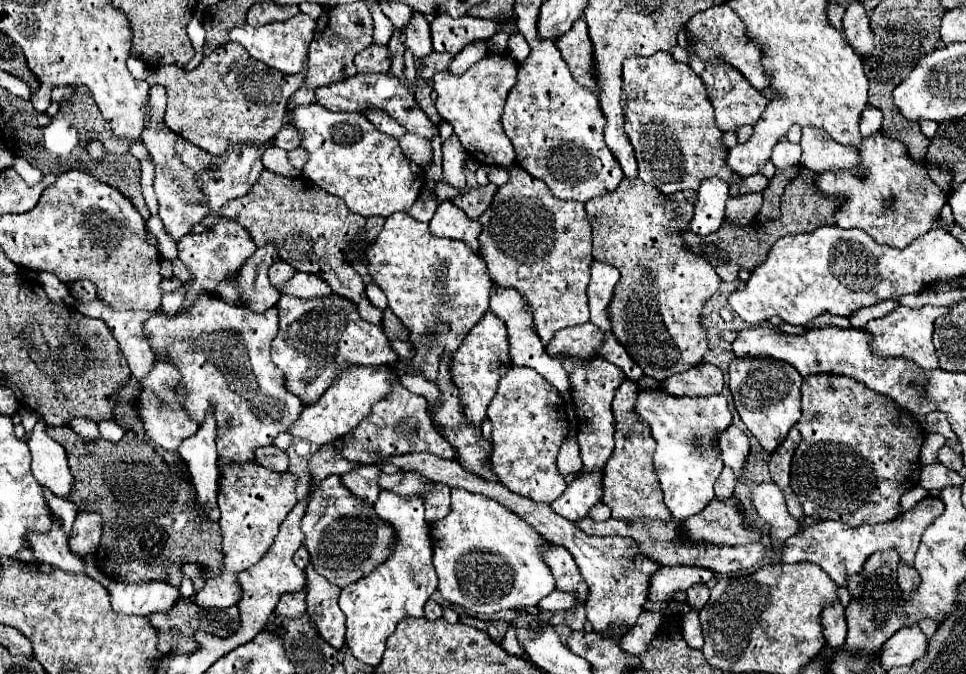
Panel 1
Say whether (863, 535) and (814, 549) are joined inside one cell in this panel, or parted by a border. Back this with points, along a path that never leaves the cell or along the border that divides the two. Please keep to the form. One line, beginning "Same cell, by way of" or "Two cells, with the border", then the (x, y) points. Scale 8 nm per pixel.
Same cell, by way of (839, 545)

